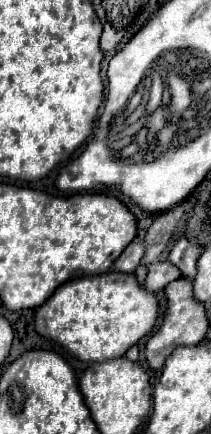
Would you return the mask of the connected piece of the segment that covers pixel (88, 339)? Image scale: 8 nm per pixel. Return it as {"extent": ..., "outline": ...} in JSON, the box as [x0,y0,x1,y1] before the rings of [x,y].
{"extent":[36,270,160,362],"outline":[[[108,270],[104,274],[64,282],[56,288],[56,292],[36,310],[36,332],[58,342],[80,360],[104,362],[124,356],[130,346],[150,334],[158,314],[160,302],[156,294],[140,286],[134,274]]]}

